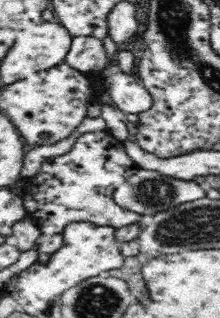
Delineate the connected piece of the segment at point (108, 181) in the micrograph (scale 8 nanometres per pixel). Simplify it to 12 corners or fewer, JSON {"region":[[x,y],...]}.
{"region":[[80,133],[25,179],[39,253],[87,221],[118,229],[149,217],[113,200],[136,173],[123,141]]}

